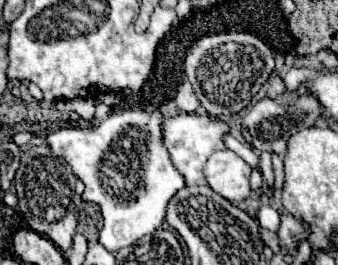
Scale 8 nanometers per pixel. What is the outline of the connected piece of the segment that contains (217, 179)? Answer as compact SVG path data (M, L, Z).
M230 149L210 155L204 167L206 183L212 191L218 191L224 199L238 205L250 195L250 165Z

